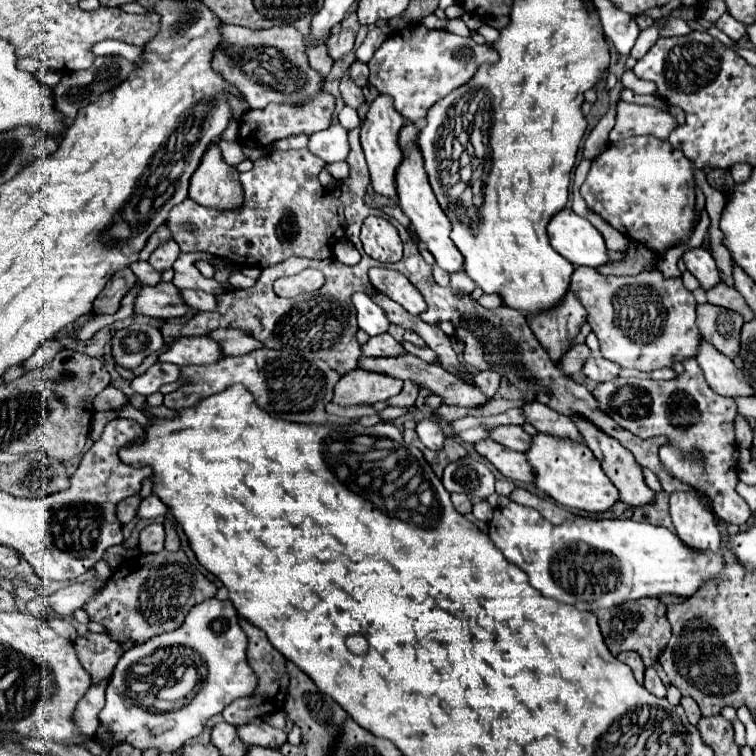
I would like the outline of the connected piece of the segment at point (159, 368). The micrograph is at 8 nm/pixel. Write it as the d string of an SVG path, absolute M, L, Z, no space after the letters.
M158 361L158 363L152 365L144 375L134 377L134 379L130 381L130 387L132 387L136 393L140 393L140 395L152 395L152 393L156 393L164 383L176 381L178 375L180 375L180 369L178 369L176 365L172 365L172 363L160 363L160 361Z

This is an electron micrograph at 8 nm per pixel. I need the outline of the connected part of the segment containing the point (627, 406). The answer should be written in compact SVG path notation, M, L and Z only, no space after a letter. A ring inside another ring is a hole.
M684 359L684 373L676 375L668 381L654 379L638 379L638 377L616 377L612 381L600 383L594 389L594 397L600 403L600 409L608 413L620 427L634 433L640 439L650 439L662 435L668 439L666 445L660 447L660 461L664 469L678 481L694 485L708 493L712 499L714 511L720 519L730 525L744 527L752 511L746 501L736 493L738 471L732 461L732 453L736 449L734 439L734 415L736 403L728 397L720 397L712 393L704 375L694 359ZM700 449L704 453L704 467L692 467L682 457L686 451Z

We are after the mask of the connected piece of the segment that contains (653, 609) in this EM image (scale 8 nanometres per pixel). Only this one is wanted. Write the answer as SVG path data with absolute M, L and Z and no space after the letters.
M642 597L640 601L628 601L612 609L598 609L594 613L598 617L602 635L612 655L618 655L620 651L636 651L642 657L646 667L656 663L660 651L666 647L670 639L670 623L666 619L666 605L658 597Z

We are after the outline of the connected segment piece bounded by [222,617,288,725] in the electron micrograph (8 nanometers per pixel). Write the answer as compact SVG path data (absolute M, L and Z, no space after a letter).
M240 617L240 627L244 629L244 633L248 637L246 657L248 657L248 665L254 669L254 673L258 677L258 685L256 685L256 693L252 693L252 697L240 697L240 701L232 701L232 705L228 705L222 711L224 721L230 725L242 725L242 723L248 723L250 719L262 717L266 713L280 711L284 705L284 699L286 699L286 689L288 689L288 673L284 667L284 663L286 663L284 655L272 647L272 643L268 641L268 637L262 629L248 623L244 617Z

